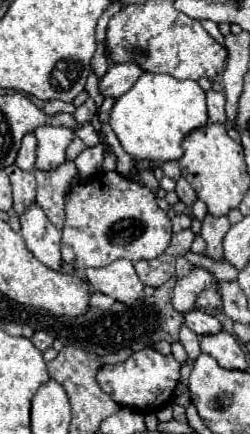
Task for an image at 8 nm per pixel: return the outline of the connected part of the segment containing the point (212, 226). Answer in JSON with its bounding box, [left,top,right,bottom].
[200,215,230,261]

